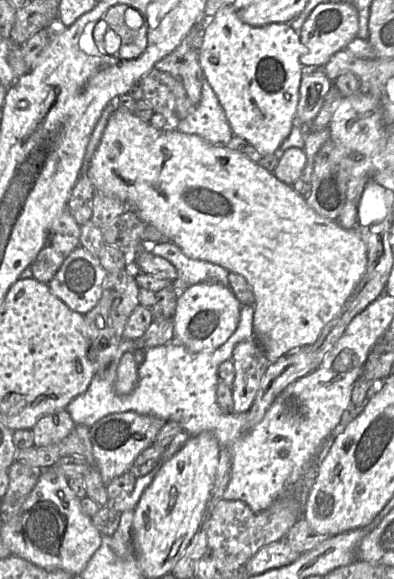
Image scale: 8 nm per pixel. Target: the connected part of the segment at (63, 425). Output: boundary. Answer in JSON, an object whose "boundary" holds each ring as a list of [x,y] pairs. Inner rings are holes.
{"boundary":[[[65,409],[42,417],[31,429],[34,447],[50,446],[62,441],[75,426],[76,424]]]}

